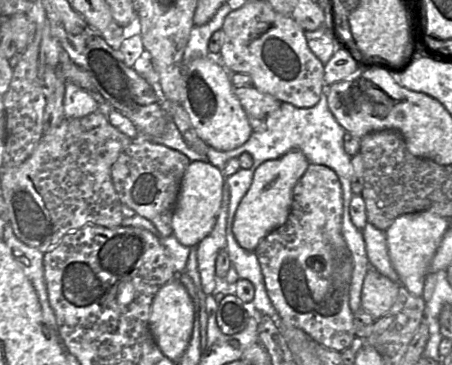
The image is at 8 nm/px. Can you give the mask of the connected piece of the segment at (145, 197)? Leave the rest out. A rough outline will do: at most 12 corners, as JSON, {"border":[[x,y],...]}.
{"border":[[132,141],[111,169],[121,204],[172,235],[190,162]]}

